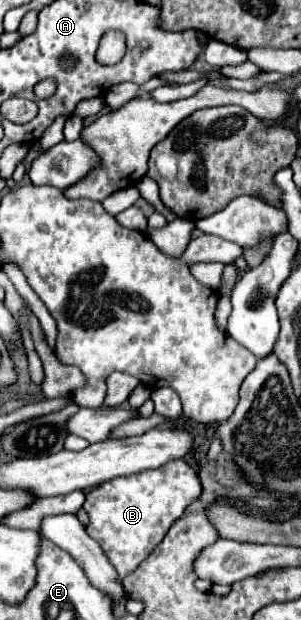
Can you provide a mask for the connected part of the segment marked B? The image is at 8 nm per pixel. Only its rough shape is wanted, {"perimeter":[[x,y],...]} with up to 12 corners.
{"perimeter":[[184,460],[88,490],[88,536],[120,580],[198,500]]}

